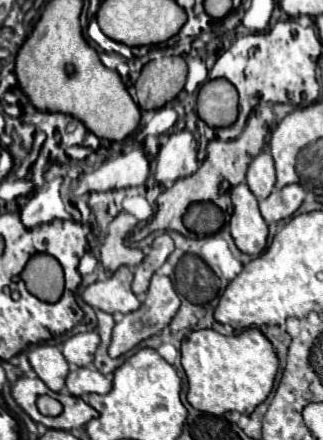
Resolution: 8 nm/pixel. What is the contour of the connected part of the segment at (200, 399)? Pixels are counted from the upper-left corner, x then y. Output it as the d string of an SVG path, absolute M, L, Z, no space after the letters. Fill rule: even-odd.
M196 329L182 339L180 351L182 367L188 377L188 403L202 413L252 413L274 387L278 359L272 343L260 333L260 329L246 329L230 337L220 335L214 329Z

